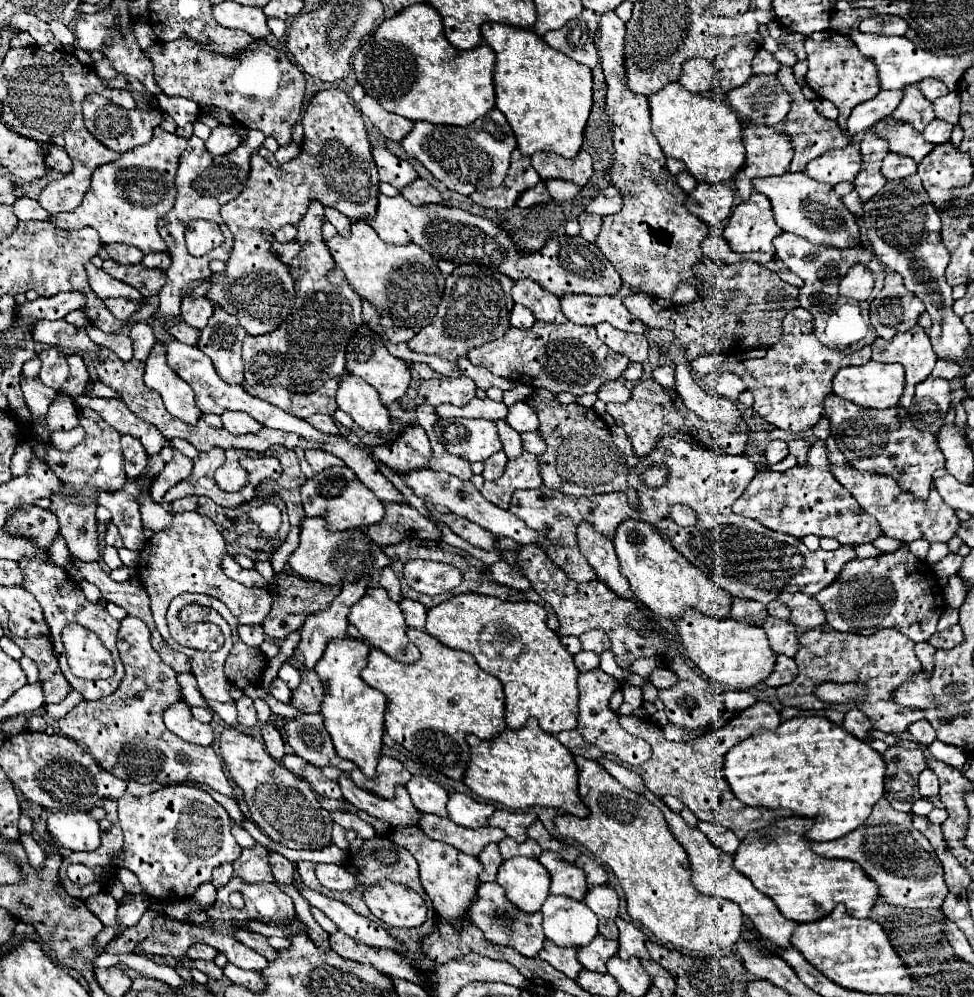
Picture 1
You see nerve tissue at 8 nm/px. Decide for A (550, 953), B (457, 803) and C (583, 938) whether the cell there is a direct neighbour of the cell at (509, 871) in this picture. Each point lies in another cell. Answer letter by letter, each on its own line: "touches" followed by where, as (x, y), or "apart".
A: apart
B: apart
C: touches (543, 902)

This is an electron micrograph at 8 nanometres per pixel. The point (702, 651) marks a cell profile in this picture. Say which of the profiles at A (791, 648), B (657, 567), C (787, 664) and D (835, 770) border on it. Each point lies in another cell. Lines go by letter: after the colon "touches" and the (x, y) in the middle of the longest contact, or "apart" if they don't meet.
A: touches (768, 641)
B: touches (703, 614)
C: touches (773, 671)
D: apart

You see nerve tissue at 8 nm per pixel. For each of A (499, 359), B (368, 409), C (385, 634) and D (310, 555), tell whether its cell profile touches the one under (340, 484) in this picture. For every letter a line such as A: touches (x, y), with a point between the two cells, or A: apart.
A: apart
B: apart
C: apart
D: touches (333, 530)

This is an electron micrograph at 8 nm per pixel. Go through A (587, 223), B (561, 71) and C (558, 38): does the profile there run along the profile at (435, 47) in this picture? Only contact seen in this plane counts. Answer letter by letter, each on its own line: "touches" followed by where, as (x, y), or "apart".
A: apart
B: touches (492, 70)
C: apart

